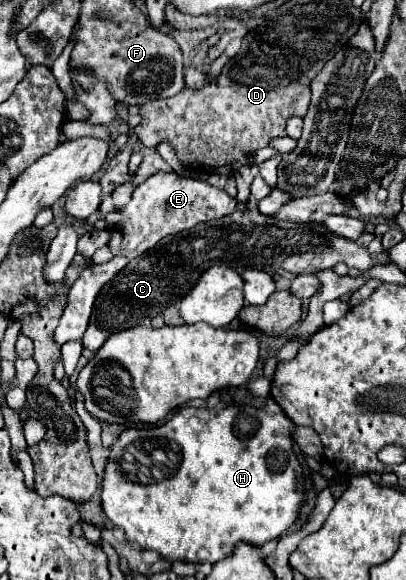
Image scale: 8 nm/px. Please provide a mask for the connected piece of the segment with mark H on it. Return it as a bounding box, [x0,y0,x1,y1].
[101,398,305,564]

